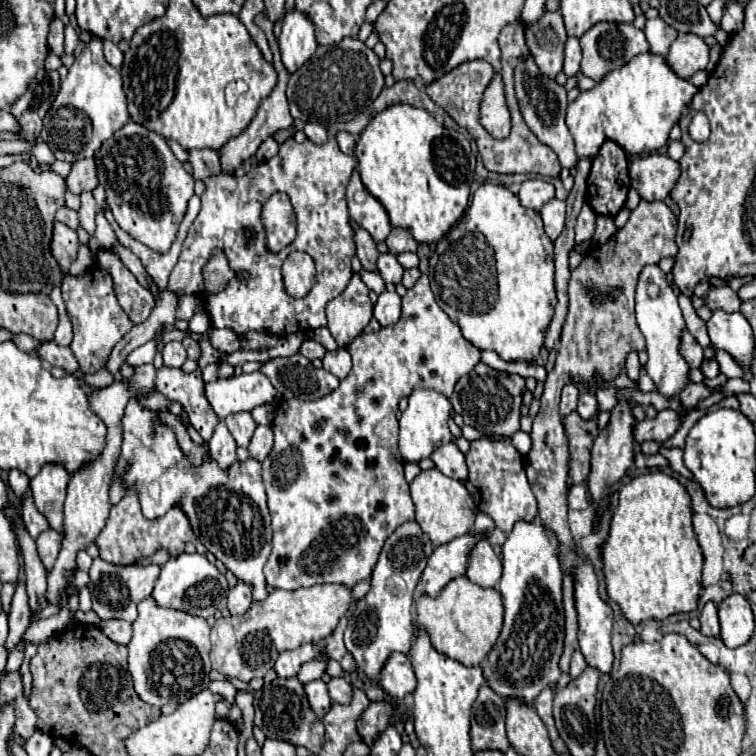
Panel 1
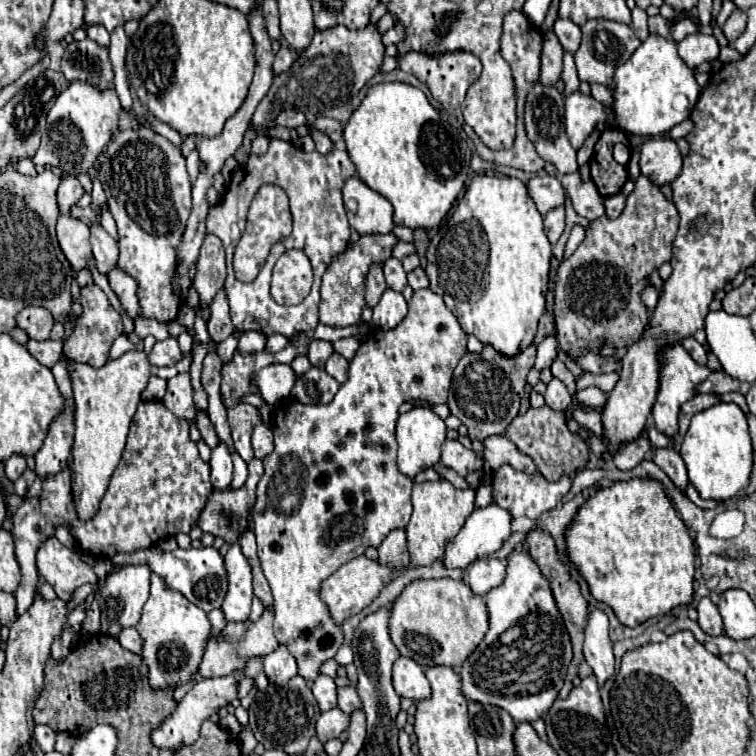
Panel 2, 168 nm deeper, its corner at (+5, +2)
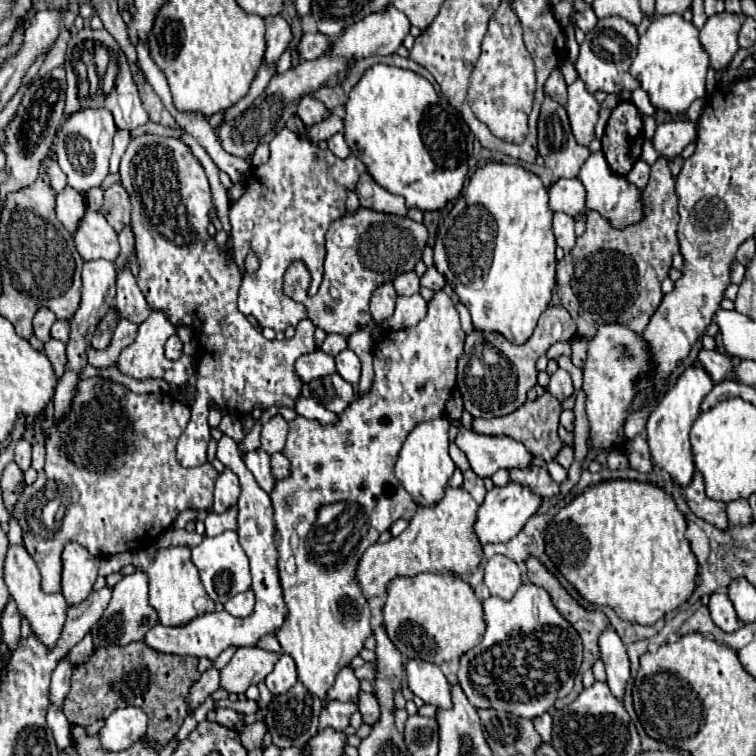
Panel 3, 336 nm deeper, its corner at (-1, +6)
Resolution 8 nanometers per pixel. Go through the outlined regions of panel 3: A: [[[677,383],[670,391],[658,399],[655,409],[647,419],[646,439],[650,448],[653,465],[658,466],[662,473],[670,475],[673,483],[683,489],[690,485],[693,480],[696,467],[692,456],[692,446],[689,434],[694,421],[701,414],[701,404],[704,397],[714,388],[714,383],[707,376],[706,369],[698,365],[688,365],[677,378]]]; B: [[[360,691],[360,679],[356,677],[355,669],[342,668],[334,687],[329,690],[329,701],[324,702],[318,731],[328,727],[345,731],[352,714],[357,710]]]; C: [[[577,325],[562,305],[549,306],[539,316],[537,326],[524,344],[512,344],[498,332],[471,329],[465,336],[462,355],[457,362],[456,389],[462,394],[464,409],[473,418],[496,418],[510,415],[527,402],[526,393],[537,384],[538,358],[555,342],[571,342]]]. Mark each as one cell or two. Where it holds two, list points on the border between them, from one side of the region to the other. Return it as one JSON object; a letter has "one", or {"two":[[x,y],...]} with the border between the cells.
{"A":"one","B":{"two":[[329,700],[338,699],[356,705]]},"C":"one"}

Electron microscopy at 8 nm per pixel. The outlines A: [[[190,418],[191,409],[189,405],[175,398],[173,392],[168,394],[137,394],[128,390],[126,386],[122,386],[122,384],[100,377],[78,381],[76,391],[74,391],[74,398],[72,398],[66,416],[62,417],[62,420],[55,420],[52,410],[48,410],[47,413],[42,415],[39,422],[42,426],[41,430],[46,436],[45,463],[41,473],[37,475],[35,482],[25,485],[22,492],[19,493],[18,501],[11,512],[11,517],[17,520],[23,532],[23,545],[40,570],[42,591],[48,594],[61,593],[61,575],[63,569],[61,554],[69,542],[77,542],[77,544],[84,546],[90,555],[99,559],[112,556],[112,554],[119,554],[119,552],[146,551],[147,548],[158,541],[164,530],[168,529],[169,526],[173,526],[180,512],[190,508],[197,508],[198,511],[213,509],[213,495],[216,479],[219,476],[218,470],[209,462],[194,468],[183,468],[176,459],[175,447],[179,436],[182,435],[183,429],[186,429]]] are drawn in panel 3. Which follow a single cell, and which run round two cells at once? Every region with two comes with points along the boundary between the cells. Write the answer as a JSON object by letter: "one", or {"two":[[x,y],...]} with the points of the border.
{"A":"one"}

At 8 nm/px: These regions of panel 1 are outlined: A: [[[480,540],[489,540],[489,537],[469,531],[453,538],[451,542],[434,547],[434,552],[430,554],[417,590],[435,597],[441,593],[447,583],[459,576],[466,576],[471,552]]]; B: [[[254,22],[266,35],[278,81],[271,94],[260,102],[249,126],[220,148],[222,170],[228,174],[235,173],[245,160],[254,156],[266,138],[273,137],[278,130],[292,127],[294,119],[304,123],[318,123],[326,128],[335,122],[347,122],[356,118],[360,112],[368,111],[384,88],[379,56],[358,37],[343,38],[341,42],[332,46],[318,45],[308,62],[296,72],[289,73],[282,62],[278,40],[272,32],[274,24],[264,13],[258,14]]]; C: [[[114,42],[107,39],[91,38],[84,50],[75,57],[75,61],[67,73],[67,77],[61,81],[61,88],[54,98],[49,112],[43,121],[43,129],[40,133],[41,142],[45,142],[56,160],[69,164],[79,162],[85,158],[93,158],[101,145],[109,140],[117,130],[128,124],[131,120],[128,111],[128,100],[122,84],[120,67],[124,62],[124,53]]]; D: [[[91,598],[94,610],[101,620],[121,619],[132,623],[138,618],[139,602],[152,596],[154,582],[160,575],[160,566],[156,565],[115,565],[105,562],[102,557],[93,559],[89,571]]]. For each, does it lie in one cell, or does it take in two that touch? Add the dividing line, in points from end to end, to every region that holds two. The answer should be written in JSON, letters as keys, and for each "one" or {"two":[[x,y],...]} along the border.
{"A":"one","B":{"two":[[290,73],[285,96],[289,112],[294,118]]},"C":{"two":[[102,39],[101,43],[105,60],[110,65],[119,69]]},"D":"one"}

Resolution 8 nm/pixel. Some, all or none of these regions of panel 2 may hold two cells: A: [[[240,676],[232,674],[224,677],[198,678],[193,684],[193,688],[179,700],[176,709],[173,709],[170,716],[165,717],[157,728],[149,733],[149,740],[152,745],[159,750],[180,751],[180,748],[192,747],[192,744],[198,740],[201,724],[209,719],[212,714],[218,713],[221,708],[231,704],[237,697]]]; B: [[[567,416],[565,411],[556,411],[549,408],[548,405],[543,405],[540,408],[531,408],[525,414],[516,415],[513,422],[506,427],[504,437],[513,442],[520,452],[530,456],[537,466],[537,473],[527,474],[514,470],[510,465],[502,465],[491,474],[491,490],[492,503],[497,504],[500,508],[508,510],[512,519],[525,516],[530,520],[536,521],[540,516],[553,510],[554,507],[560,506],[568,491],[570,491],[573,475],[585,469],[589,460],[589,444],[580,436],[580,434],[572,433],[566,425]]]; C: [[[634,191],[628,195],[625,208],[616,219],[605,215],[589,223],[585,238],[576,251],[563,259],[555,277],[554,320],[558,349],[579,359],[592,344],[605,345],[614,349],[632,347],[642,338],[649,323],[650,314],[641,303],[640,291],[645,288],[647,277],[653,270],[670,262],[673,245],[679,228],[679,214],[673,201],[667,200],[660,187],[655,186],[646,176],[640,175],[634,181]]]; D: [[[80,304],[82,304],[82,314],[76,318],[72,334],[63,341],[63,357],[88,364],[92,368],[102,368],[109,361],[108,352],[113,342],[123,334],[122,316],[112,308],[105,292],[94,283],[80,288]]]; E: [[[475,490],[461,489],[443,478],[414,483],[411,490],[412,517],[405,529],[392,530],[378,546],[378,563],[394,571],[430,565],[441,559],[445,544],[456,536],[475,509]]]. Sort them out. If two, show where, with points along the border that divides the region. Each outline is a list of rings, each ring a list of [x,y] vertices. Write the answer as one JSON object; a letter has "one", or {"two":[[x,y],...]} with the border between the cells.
{"A":"one","B":{"two":[[538,471],[545,479],[552,481],[563,476],[571,478]]},"C":"one","D":"one","E":{"two":[[405,529],[407,549],[410,553],[410,566]]}}

